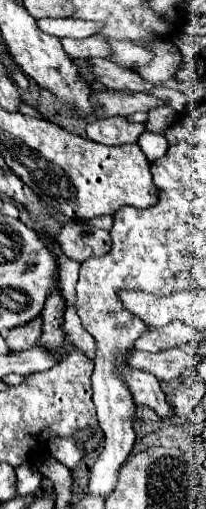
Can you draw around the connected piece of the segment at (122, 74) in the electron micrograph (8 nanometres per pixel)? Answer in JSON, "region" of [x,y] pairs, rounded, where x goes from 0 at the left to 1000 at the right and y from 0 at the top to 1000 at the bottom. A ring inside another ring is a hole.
{"region":[[[432,116],[432,132],[461,147],[461,159],[500,163],[519,175],[568,179],[714,179],[723,163],[704,163],[655,139],[568,132],[529,116]]]}

